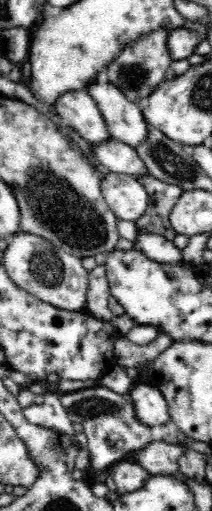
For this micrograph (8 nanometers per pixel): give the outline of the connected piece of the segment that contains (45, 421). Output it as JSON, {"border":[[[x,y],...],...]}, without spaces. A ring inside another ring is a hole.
{"border":[[[47,389],[43,395],[44,401],[42,404],[34,403],[27,408],[23,408],[22,413],[30,424],[60,430],[76,440],[76,431],[72,427],[73,422],[68,418],[68,413],[62,406],[59,395],[59,392]]]}

